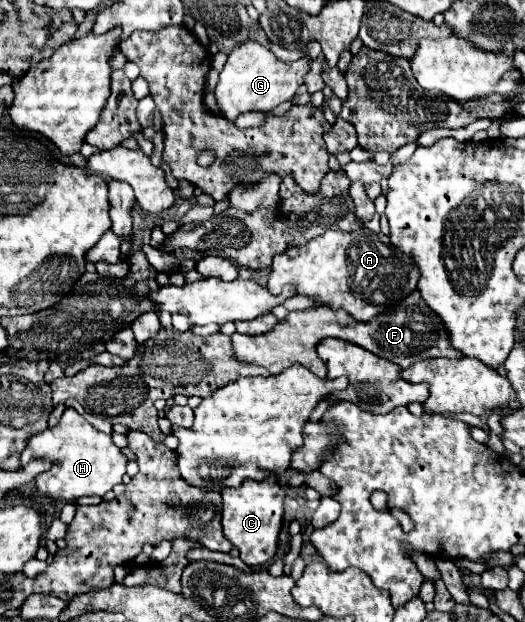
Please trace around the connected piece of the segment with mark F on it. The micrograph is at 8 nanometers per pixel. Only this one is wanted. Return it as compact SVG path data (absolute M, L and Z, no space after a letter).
M414 290L410 296L406 296L402 302L390 306L380 316L376 316L370 322L356 322L346 312L332 312L330 308L312 308L312 310L300 310L290 312L282 322L278 322L270 332L258 334L258 336L244 336L234 332L232 348L234 358L242 364L256 364L266 368L270 374L280 374L282 370L290 368L292 364L302 364L310 372L314 372L318 378L326 378L326 366L316 354L316 344L320 338L336 336L348 342L354 342L376 356L382 356L400 368L410 368L410 364L426 358L458 358L458 352L450 348L450 342L446 340L446 330L442 328L442 322L438 322L438 316L426 308L426 302L422 300L420 292Z

